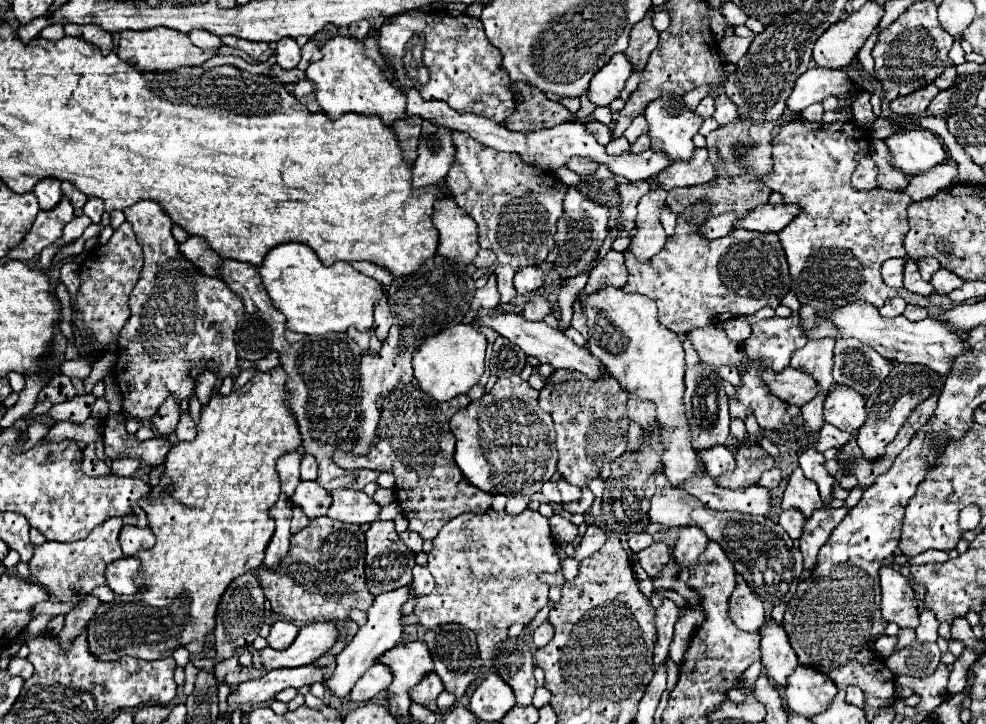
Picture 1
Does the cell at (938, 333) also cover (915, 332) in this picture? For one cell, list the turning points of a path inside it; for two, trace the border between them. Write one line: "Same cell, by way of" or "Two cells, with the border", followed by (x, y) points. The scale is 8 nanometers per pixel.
Same cell, by way of (927, 331)

